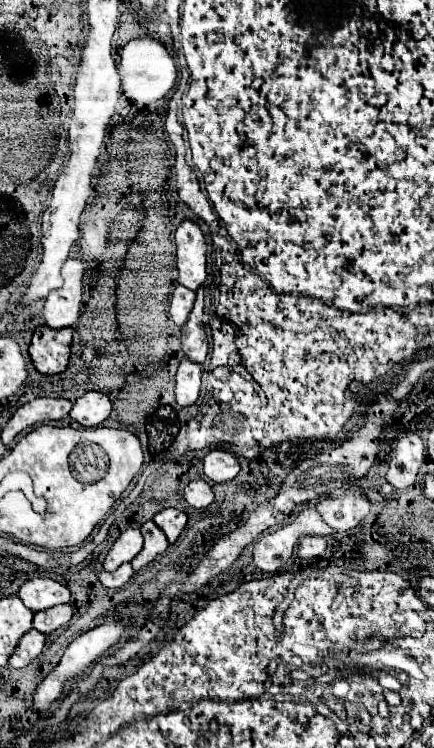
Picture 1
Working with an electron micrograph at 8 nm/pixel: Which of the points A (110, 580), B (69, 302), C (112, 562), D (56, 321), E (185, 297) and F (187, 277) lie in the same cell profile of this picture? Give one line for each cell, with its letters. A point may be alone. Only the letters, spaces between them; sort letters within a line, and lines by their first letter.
A
B D
C
E
F

